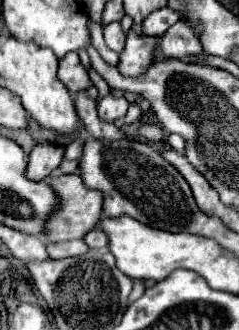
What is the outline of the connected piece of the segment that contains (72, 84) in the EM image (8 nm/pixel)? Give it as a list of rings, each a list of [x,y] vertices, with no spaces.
[[[70,52],[60,60],[58,68],[58,78],[66,84],[70,94],[78,94],[80,90],[88,90],[92,86],[88,70],[82,66],[78,52]]]

